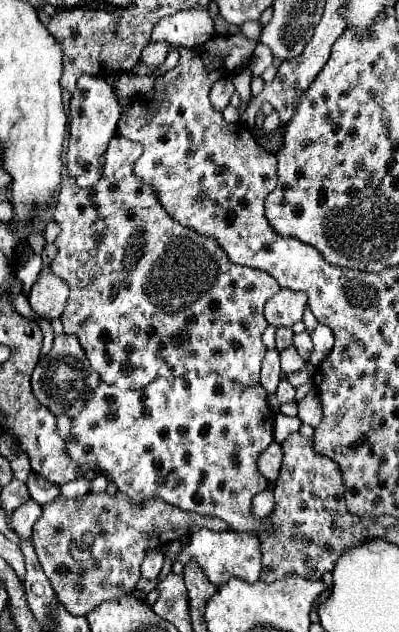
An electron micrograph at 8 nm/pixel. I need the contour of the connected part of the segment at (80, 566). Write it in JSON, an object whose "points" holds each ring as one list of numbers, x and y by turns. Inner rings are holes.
{"points":[[103,492,99,496,85,494,77,498,57,496,45,504,39,522,35,522,31,542,59,602,71,614,85,616,105,600,115,600,135,590,139,582,139,566,149,548,155,550,173,540,185,540,201,528,209,528,213,532,229,530,229,526,219,518,183,512,159,498,133,504,123,494,109,496],[85,536,93,536,93,558,89,562,75,562,69,558,69,542]]}

